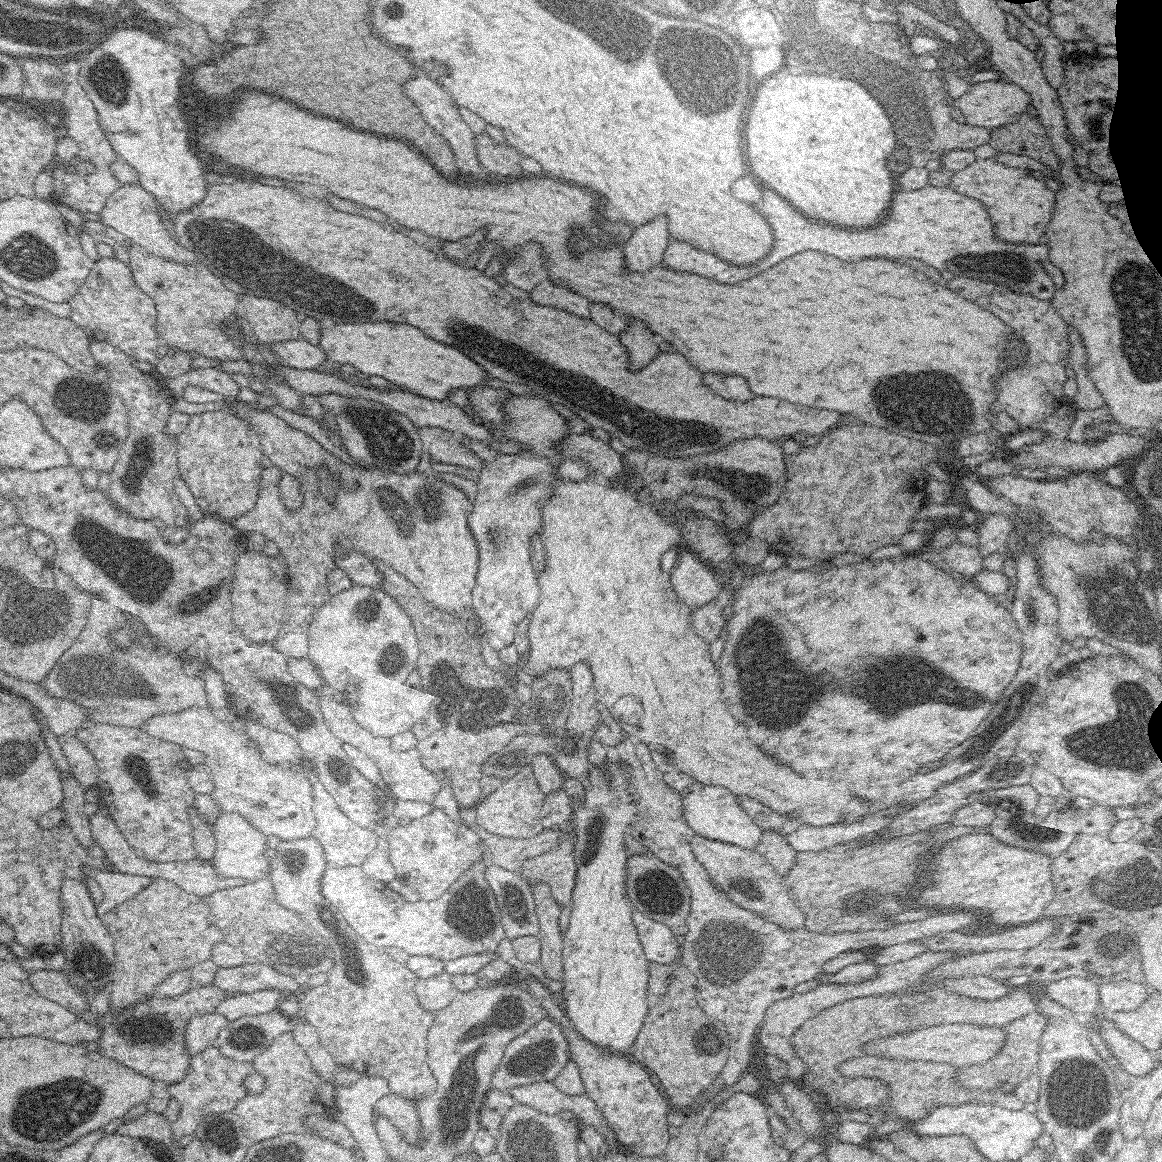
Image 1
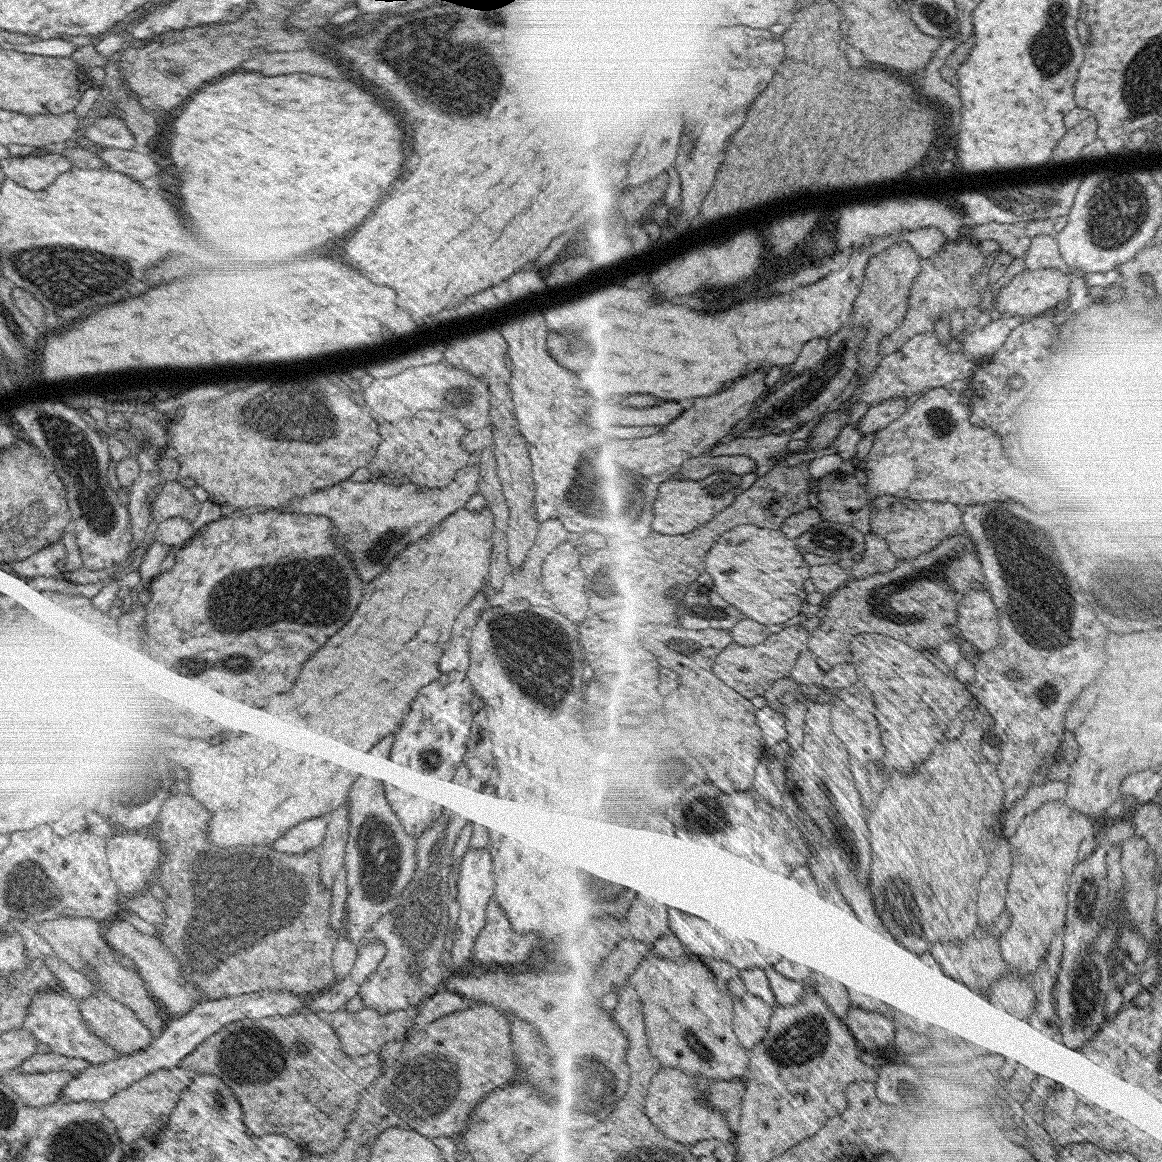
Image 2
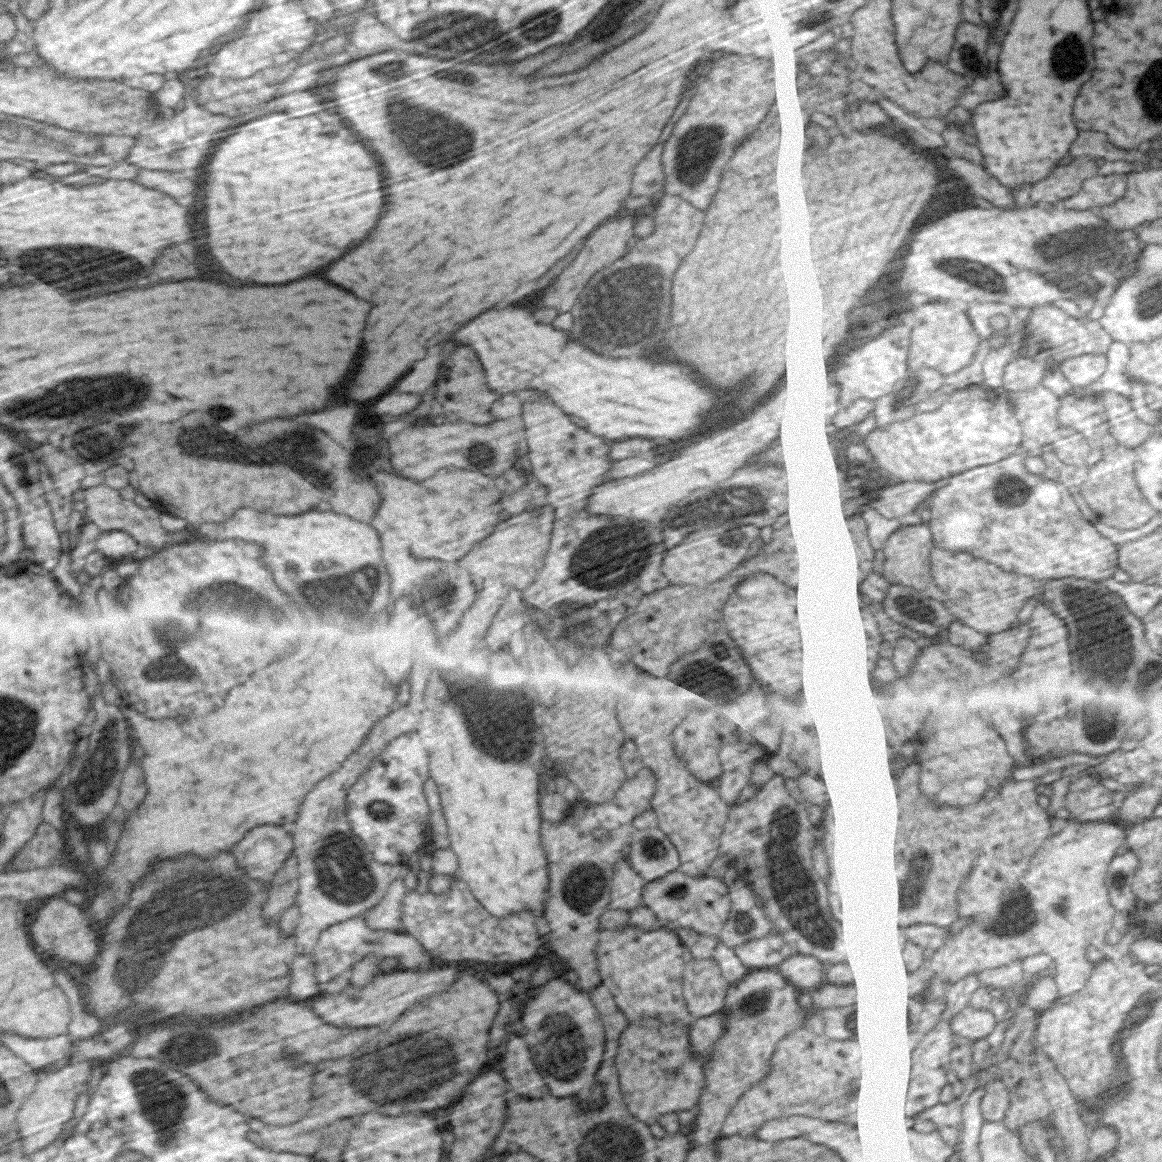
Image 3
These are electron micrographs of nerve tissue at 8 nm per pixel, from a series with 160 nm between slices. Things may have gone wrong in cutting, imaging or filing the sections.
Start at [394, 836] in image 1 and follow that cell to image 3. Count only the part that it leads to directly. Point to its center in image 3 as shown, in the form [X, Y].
[690, 815]

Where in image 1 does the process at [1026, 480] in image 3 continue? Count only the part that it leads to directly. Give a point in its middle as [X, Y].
[221, 457]

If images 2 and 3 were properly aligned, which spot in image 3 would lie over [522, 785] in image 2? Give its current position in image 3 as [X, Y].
[481, 849]

